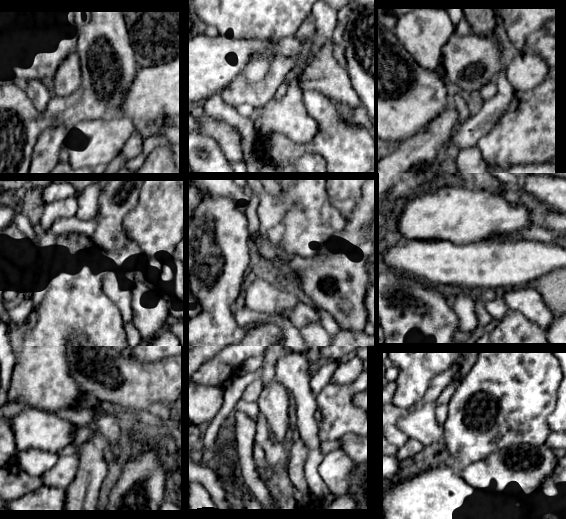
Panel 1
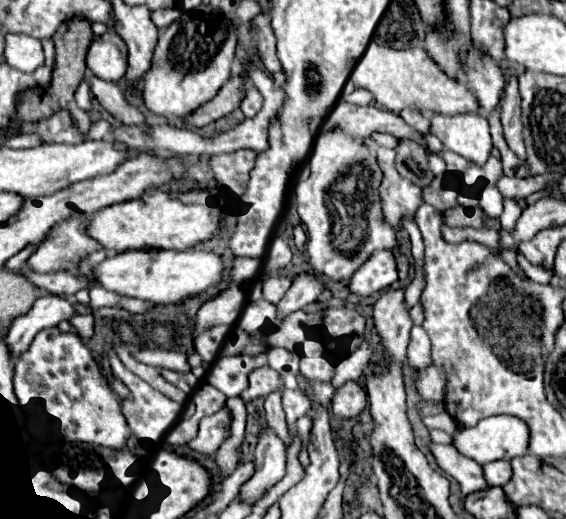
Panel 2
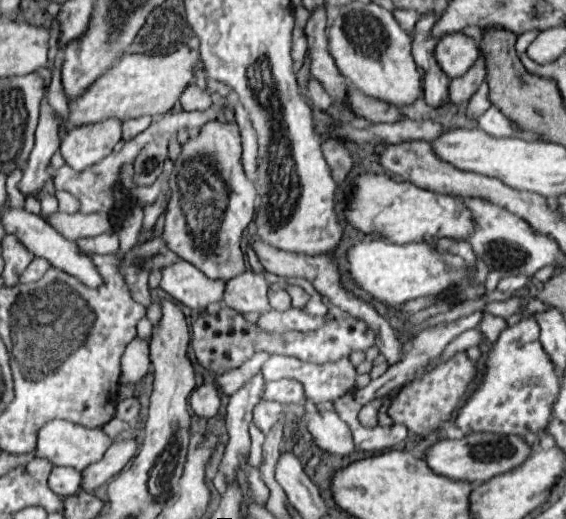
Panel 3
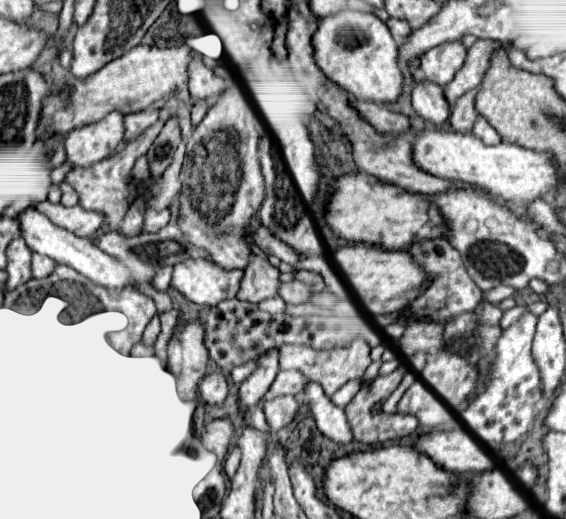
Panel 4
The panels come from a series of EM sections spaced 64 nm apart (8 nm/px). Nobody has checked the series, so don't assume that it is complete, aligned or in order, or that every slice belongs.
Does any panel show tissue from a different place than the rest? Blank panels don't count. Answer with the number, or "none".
none

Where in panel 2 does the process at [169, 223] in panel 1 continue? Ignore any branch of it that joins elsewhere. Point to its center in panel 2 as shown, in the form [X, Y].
[400, 198]

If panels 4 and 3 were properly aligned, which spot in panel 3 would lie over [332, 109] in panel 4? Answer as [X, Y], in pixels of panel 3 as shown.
[342, 102]

